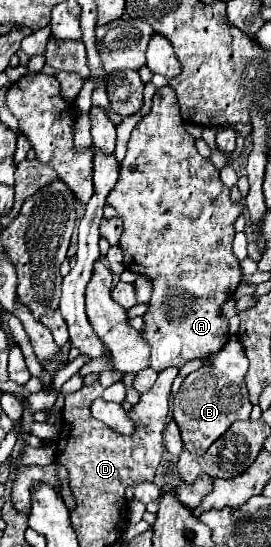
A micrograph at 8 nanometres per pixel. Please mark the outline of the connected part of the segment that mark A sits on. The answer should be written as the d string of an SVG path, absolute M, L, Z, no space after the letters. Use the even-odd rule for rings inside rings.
M159 88L153 96L151 112L133 128L127 156L119 170L119 182L109 192L107 202L123 218L119 248L125 268L153 282L153 298L149 302L149 312L143 316L145 330L141 332L151 346L151 368L157 372L169 366L181 368L189 360L219 352L229 340L221 304L235 294L241 280L239 260L231 252L231 242L235 236L233 224L243 214L243 204L229 198L229 188L219 180L219 170L197 152L195 138L185 130L185 122L179 118L173 88Z

